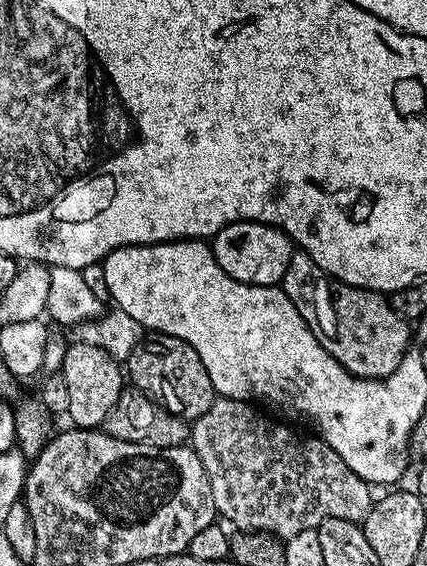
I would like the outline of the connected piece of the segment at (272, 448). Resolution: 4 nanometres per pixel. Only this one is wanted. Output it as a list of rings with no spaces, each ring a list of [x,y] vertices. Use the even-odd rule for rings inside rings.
[[[223,396],[214,398],[207,414],[203,414],[197,420],[192,421],[191,447],[196,452],[199,462],[203,462],[203,470],[207,470],[207,482],[211,482],[211,498],[217,507],[217,516],[222,521],[230,520],[234,524],[232,526],[234,529],[242,532],[268,532],[270,536],[275,536],[282,542],[291,539],[295,534],[303,534],[303,530],[317,529],[327,518],[343,518],[352,524],[361,524],[375,503],[374,489],[371,485],[363,478],[359,478],[359,474],[355,474],[355,470],[351,470],[351,466],[347,466],[347,462],[343,462],[343,458],[339,458],[339,454],[335,454],[335,450],[324,440],[316,435],[313,435],[314,437],[300,436],[299,433],[292,432],[287,425],[276,424],[275,421],[260,416],[256,410],[258,411],[252,403],[244,400],[232,400]]]

